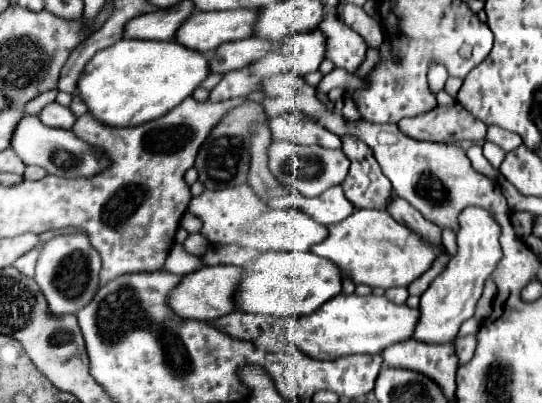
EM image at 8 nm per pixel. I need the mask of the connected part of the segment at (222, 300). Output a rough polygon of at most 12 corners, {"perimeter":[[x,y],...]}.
{"perimeter":[[202,267],[170,293],[182,319],[236,311],[240,269]]}

